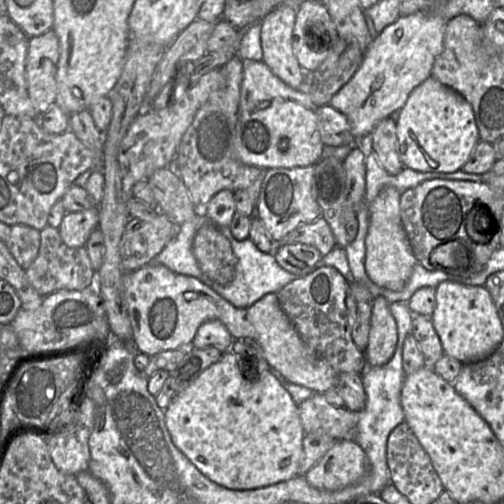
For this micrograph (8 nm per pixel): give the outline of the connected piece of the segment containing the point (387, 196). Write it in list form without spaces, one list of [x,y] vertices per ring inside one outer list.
[[[393,186],[382,189],[369,205],[369,228],[365,238],[365,269],[370,280],[379,287],[401,291],[418,263],[400,213],[401,193]]]

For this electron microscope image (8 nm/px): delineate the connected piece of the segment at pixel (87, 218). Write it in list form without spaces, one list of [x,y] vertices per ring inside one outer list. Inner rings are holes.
[[[99,208],[67,212],[58,228],[63,242],[71,248],[85,246],[91,232],[99,226]]]

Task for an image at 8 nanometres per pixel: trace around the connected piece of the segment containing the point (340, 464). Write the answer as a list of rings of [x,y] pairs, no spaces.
[[[354,440],[336,442],[305,474],[314,488],[338,491],[359,481],[368,471],[368,458]]]

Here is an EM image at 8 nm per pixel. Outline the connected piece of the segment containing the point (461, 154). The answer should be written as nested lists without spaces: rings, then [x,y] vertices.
[[[432,75],[412,90],[400,109],[396,134],[401,162],[419,172],[453,173],[461,170],[480,141],[471,104]]]

